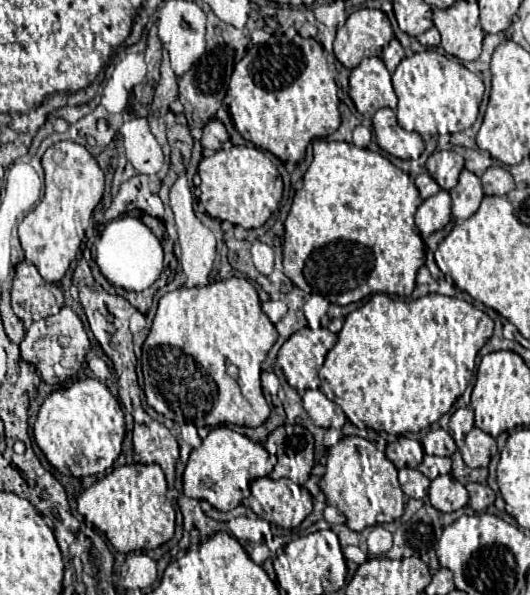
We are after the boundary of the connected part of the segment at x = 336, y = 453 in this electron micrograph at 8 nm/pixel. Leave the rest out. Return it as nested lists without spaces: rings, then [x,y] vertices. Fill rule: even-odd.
[[[343,436],[335,446],[327,450],[327,472],[319,486],[327,496],[327,504],[345,514],[351,530],[363,530],[367,526],[385,524],[401,518],[404,513],[405,495],[397,482],[397,468],[387,460],[373,442],[359,436]]]

